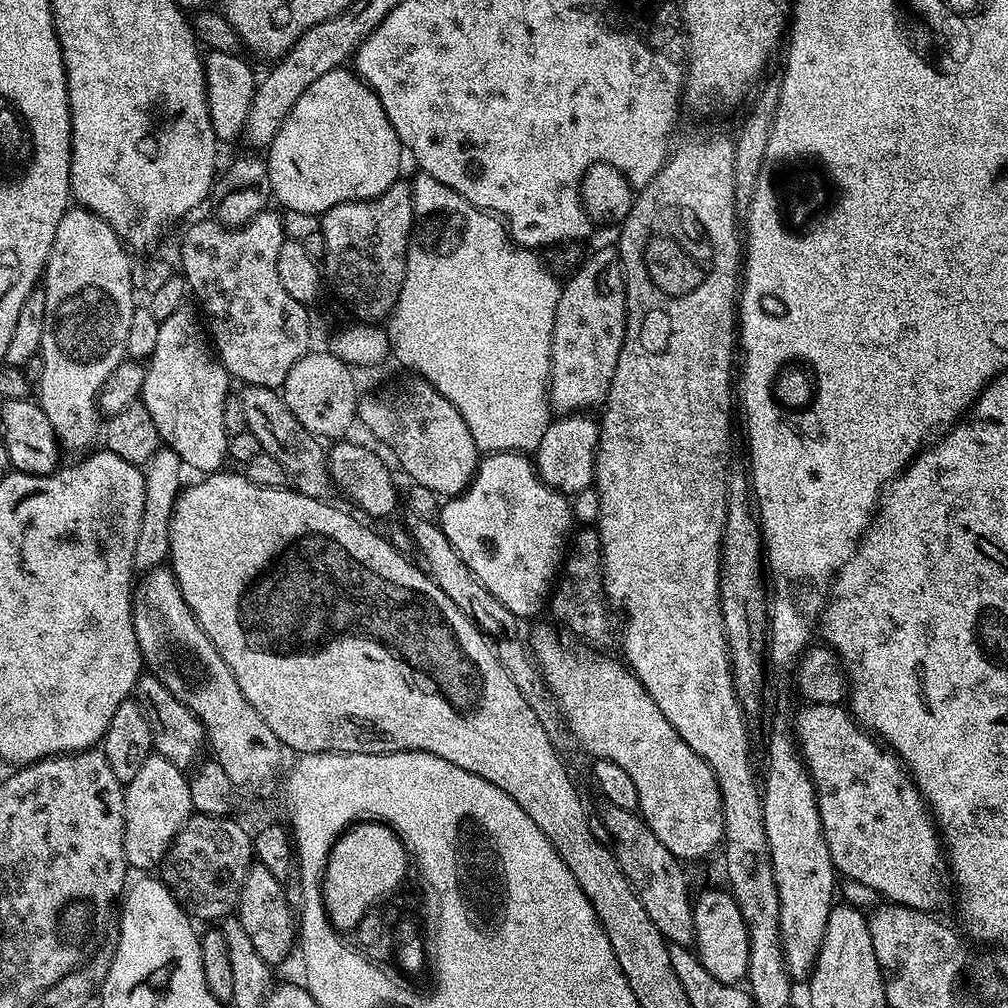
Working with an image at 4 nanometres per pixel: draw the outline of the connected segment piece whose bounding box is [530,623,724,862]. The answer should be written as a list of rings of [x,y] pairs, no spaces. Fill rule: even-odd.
[[[549,624],[538,625],[532,636],[530,632],[530,651],[540,667],[546,691],[554,701],[570,736],[592,758],[614,762],[622,766],[626,774],[630,774],[638,789],[639,815],[648,823],[648,829],[658,838],[658,842],[662,842],[662,846],[666,846],[666,850],[670,850],[670,854],[674,854],[677,860],[700,860],[703,856],[710,855],[715,848],[717,851],[724,838],[722,794],[710,766],[706,766],[706,762],[702,762],[702,758],[698,758],[698,754],[694,754],[694,750],[690,750],[686,742],[682,742],[678,730],[674,730],[674,726],[666,722],[666,714],[662,714],[662,710],[654,706],[654,698],[650,698],[642,682],[638,682],[636,675],[619,659],[611,660],[592,646],[575,648],[574,645],[567,644],[555,632],[557,629]]]

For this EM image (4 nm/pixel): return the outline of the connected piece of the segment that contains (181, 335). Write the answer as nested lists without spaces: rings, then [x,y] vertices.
[[[185,306],[160,322],[157,345],[154,346],[154,354],[146,364],[146,379],[143,382],[140,402],[149,411],[150,418],[158,429],[161,443],[174,450],[187,469],[194,469],[205,476],[219,471],[225,465],[224,460],[227,461],[228,458],[230,438],[225,430],[223,411],[230,395],[230,377],[224,365],[215,356],[201,319],[194,310],[193,312]]]

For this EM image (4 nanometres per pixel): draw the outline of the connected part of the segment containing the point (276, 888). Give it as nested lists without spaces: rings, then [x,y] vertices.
[[[253,863],[252,869],[246,874],[240,891],[238,915],[242,922],[242,930],[246,930],[250,942],[254,942],[254,950],[262,954],[268,964],[279,966],[288,955],[293,955],[294,941],[298,936],[298,928],[294,923],[290,909],[286,906],[286,894],[281,881],[266,870],[266,866]]]

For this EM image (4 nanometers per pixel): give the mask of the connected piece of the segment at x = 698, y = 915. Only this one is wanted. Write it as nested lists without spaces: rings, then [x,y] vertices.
[[[708,888],[699,897],[695,897],[694,914],[694,951],[696,957],[706,966],[706,971],[714,974],[718,982],[739,985],[748,979],[750,946],[748,945],[748,927],[742,918],[742,910],[731,891],[720,888]]]

